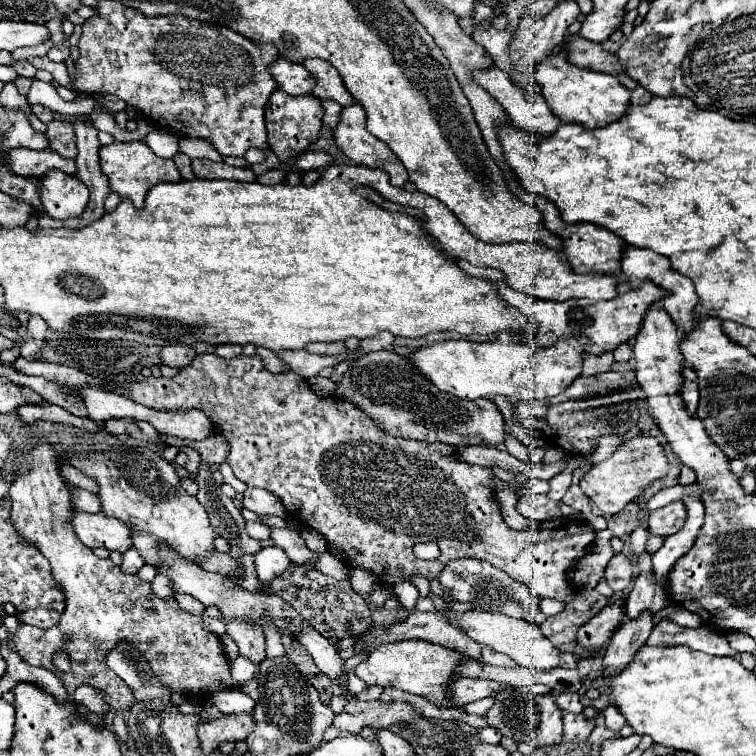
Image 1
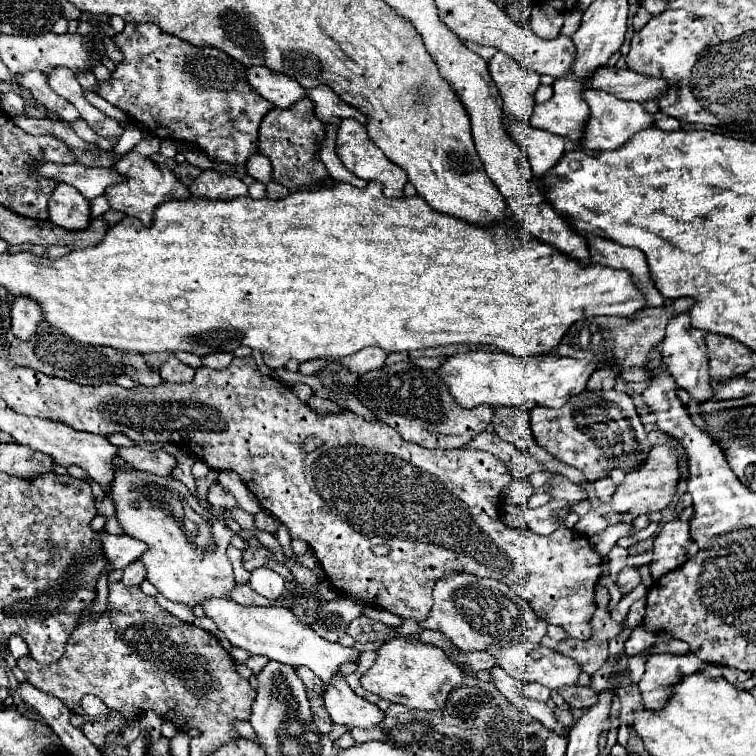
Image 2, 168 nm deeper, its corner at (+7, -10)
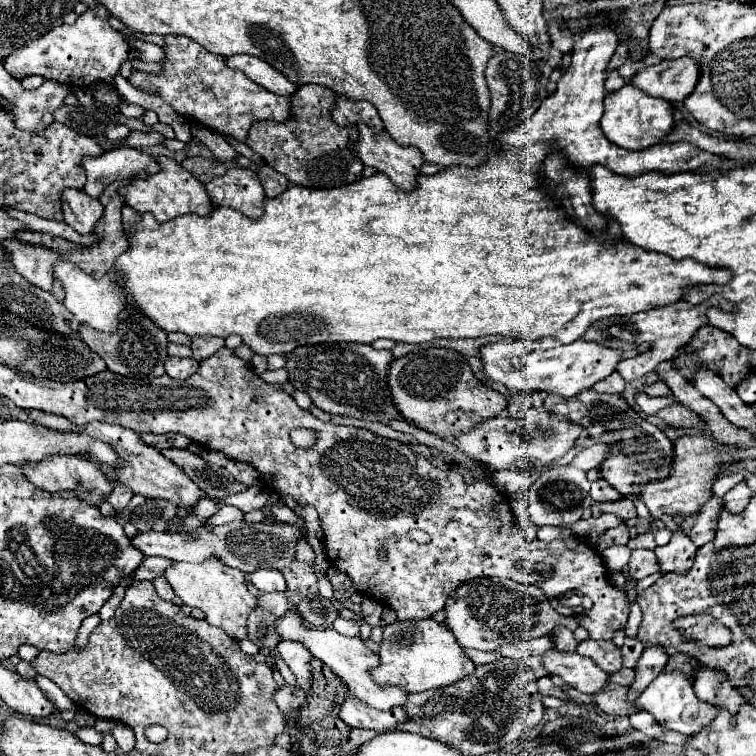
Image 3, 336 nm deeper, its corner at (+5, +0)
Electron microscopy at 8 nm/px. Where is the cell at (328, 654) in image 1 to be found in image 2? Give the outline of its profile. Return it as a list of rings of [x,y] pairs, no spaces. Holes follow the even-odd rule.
[[[334,674],[332,682],[326,684],[324,704],[332,722],[346,724],[348,728],[372,728],[384,718],[384,712],[378,710],[376,704],[370,704],[352,692],[342,674]]]

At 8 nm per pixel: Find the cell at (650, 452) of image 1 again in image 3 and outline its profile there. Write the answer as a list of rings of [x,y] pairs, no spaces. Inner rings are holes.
[[[682,436],[674,442],[674,472],[670,474],[670,480],[646,484],[646,488],[642,490],[642,502],[650,508],[650,514],[654,518],[660,518],[662,514],[680,514],[686,518],[694,516],[712,498],[712,486],[716,478],[736,462],[740,462],[740,458],[734,456],[726,446],[714,442],[712,438]]]

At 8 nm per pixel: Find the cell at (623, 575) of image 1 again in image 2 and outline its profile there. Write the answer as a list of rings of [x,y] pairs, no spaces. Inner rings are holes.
[[[624,568],[624,570],[620,570],[618,572],[618,576],[616,576],[616,584],[618,584],[618,588],[620,588],[620,592],[622,594],[628,594],[628,592],[632,592],[638,584],[640,584],[640,574],[638,574],[638,568]]]

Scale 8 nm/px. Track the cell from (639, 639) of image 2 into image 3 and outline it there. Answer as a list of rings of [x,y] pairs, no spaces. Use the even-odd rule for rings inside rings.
[[[646,646],[640,660],[638,660],[638,666],[636,666],[636,680],[634,684],[630,686],[630,700],[636,700],[648,686],[650,682],[664,670],[668,658],[666,658],[666,652],[662,652],[662,648],[658,646]]]

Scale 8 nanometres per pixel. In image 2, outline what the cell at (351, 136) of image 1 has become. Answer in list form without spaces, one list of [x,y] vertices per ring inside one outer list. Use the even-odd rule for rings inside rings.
[[[344,120],[338,128],[338,138],[336,138],[336,154],[342,160],[342,164],[356,174],[362,180],[378,180],[384,186],[384,196],[388,198],[400,198],[402,196],[402,188],[406,186],[408,178],[404,176],[402,168],[398,168],[394,162],[390,162],[382,150],[368,138],[364,124],[356,122],[356,120]]]

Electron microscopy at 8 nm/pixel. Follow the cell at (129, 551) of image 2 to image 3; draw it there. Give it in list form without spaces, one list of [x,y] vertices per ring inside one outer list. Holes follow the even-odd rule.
[[[234,520],[224,526],[204,528],[200,526],[194,532],[178,534],[178,532],[144,532],[132,538],[132,544],[146,556],[164,556],[174,562],[194,562],[200,564],[208,558],[218,558],[230,568],[238,568],[246,574],[252,574],[260,568],[268,570],[284,570],[296,558],[296,542],[304,538],[304,532],[288,522],[274,524],[248,524],[244,520]]]

